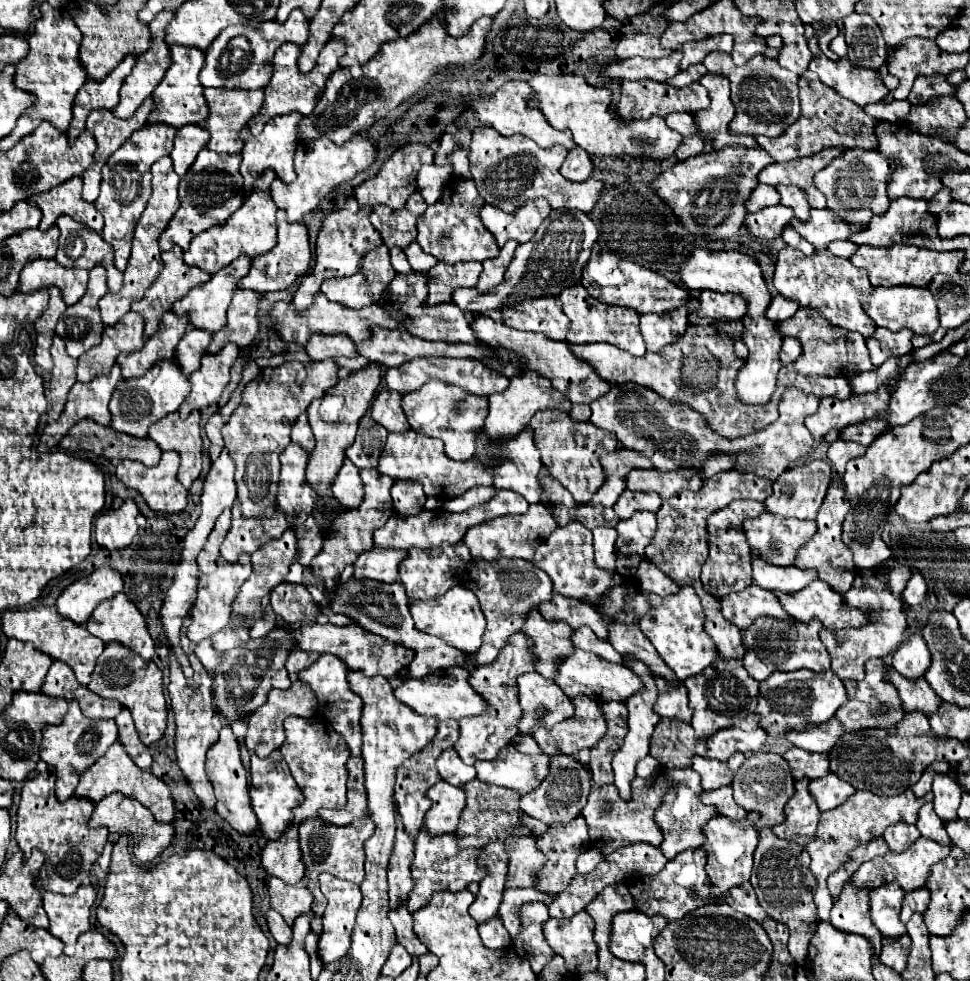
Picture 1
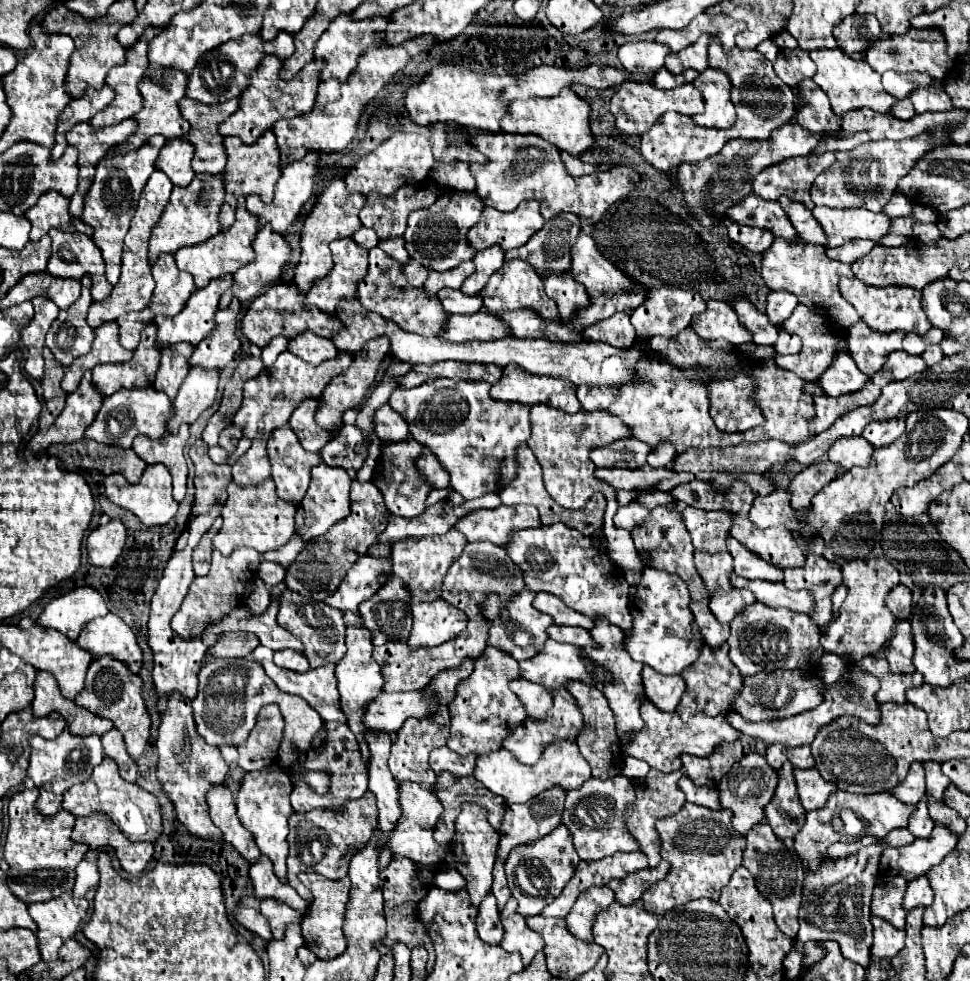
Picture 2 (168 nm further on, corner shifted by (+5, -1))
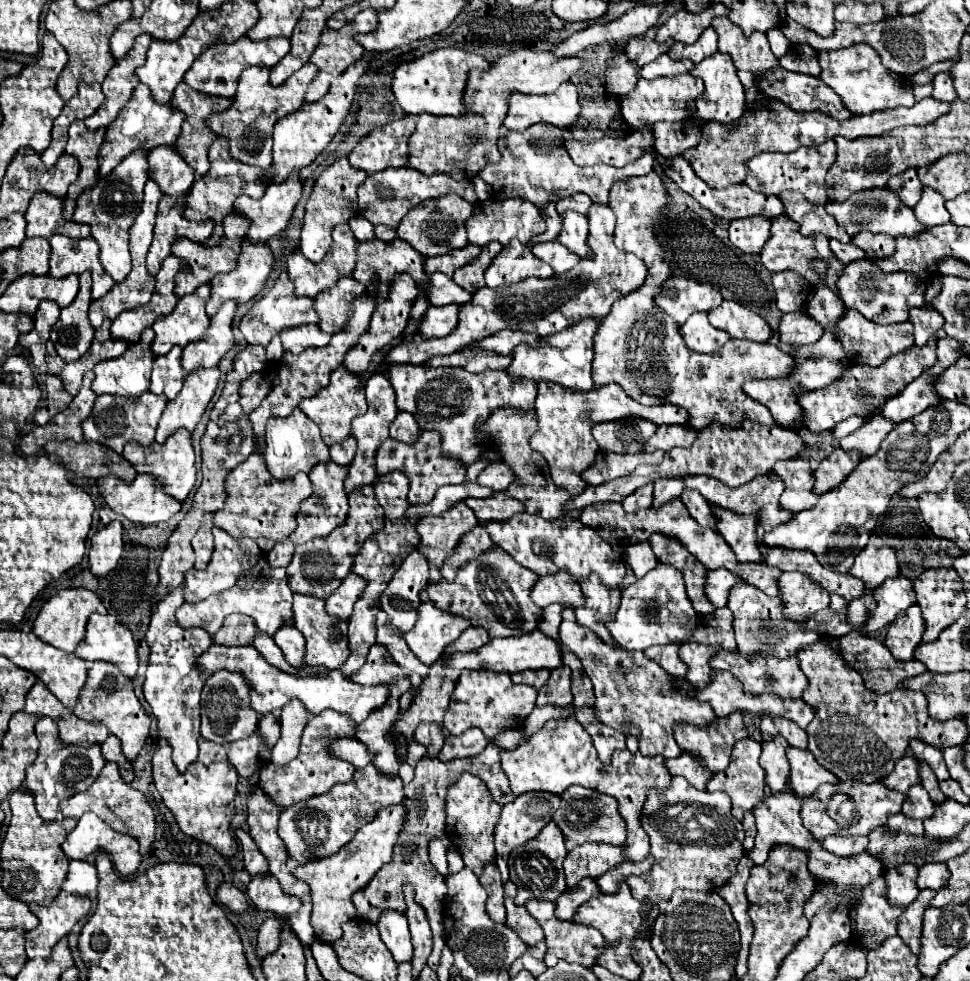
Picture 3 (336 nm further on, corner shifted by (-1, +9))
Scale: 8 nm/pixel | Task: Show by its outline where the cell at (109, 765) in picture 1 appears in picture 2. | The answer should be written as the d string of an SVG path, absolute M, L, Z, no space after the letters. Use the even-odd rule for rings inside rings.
M104 757L104 761L98 767L94 767L92 775L84 783L78 783L66 791L62 807L70 813L76 813L76 817L86 817L94 811L104 811L118 825L118 829L132 841L154 843L162 833L162 815L158 799L152 793L138 787L136 783L124 781L120 777L116 761L112 761L110 757Z

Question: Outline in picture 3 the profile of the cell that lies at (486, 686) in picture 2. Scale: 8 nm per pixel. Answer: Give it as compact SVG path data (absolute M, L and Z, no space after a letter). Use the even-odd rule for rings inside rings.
M464 671L460 675L460 683L456 683L456 691L452 695L452 703L444 715L444 729L452 735L460 735L466 729L478 727L486 739L494 739L506 729L516 729L532 713L538 691L530 685L514 685L510 675L500 675L496 671Z

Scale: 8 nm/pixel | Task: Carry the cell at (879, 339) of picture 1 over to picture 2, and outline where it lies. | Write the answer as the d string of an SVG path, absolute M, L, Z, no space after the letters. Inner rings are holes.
M854 325L848 329L848 347L850 355L856 361L858 369L866 375L874 375L882 369L888 355L896 349L902 349L902 331L894 333L878 333L868 325Z

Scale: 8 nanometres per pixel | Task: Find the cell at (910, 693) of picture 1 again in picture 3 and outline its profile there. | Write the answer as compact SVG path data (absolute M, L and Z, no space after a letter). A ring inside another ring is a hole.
M852 631L852 633L844 635L844 637L840 637L840 655L850 663L852 669L856 669L862 675L864 687L874 691L874 693L890 693L894 689L898 689L904 679L916 677L916 675L926 671L926 667L922 663L916 663L916 659L912 659L912 661L892 659L888 647L882 641L866 637L866 635L858 633L858 631Z

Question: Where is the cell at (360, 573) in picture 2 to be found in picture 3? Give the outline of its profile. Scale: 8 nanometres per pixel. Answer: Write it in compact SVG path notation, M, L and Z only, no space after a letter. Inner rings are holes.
M348 575L340 583L340 587L326 599L326 613L336 619L348 619L356 599L360 597L360 591L364 591L364 583L360 583L360 579L356 579L354 575Z

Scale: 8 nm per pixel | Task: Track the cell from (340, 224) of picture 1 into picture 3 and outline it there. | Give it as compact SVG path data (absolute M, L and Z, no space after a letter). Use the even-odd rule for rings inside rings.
M342 157L334 165L326 167L320 173L320 177L316 179L312 193L306 201L306 215L304 215L302 231L300 231L300 251L310 261L318 261L326 255L328 247L332 245L332 227L338 223L348 223L348 219L356 215L356 207L358 207L356 189L360 183L364 183L364 179L366 179L366 173L350 167L346 157Z

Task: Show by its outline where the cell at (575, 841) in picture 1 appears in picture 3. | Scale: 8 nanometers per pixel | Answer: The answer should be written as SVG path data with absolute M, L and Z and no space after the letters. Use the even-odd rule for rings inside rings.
M548 823L540 835L528 843L524 843L520 849L516 849L510 855L508 869L510 869L510 881L518 887L516 903L524 905L528 899L542 899L542 901L556 901L556 895L566 889L566 875L564 875L564 855L566 855L564 837L560 835L560 829L556 823Z

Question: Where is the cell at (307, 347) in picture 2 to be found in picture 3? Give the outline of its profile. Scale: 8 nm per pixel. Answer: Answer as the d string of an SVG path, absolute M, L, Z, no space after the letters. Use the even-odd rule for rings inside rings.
M300 325L290 327L280 333L284 351L300 353L308 347L326 347L330 343L330 335L324 335L318 325Z

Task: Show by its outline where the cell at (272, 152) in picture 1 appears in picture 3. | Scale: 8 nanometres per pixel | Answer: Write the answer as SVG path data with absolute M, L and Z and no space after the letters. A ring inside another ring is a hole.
M222 141L212 143L212 147L208 151L208 161L210 161L210 169L194 181L192 189L186 195L184 219L192 219L198 223L200 221L214 221L212 237L202 243L204 247L214 247L222 239L222 219L226 217L226 213L230 213L232 201L240 195L248 195L252 199L260 199L260 195L264 195L264 183L260 183L260 179L258 179L258 175L264 173L264 169L248 167L244 163L236 163L234 159L228 157L226 151L222 151Z

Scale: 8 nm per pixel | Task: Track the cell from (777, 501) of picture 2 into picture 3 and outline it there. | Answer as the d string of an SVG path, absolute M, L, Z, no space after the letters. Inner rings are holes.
M806 459L780 461L772 467L772 473L788 483L782 493L784 509L790 509L790 513L800 513L816 505L818 495L814 493L814 475Z

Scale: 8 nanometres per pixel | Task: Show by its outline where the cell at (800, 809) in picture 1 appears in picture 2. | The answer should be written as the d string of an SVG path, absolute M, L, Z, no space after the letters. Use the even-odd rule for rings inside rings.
M784 765L778 771L778 789L764 809L768 825L780 839L794 839L802 829L806 815L798 801L798 789L792 771L792 765Z

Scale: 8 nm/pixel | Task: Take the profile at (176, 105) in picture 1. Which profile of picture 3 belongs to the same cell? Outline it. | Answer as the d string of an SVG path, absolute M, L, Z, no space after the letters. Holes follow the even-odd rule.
M138 85L132 99L124 105L124 109L120 111L120 115L116 117L114 123L108 125L106 129L106 139L104 145L100 147L98 153L98 177L104 179L128 153L136 151L136 149L144 149L144 151L152 151L154 147L160 145L174 145L174 141L180 135L180 127L184 123L184 115L180 115L180 111L172 111L172 105L160 105L150 97L150 91L146 85Z

